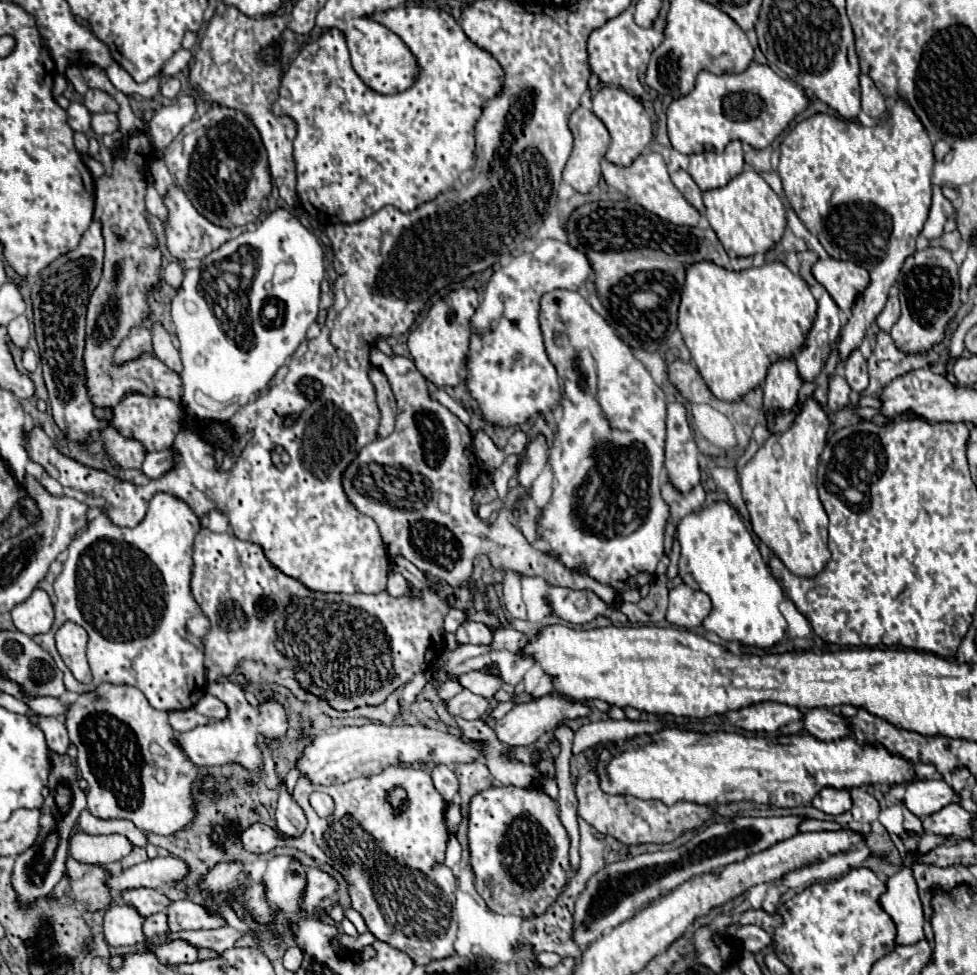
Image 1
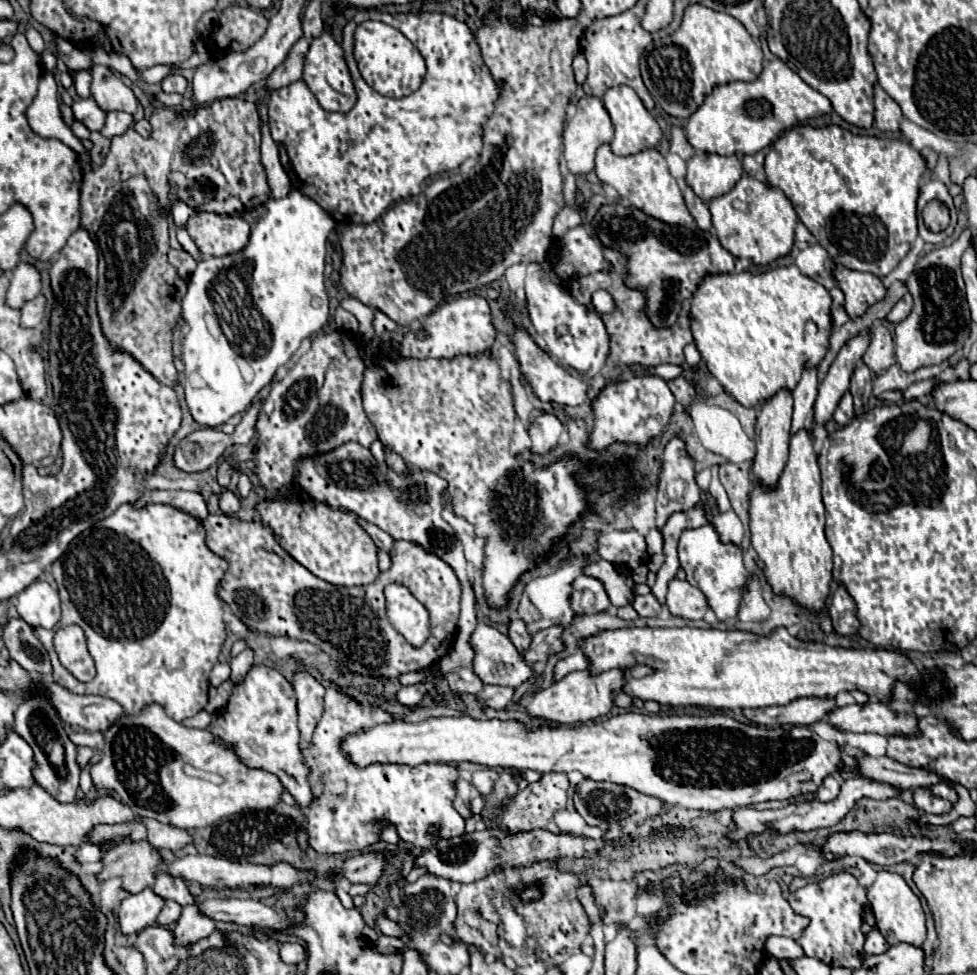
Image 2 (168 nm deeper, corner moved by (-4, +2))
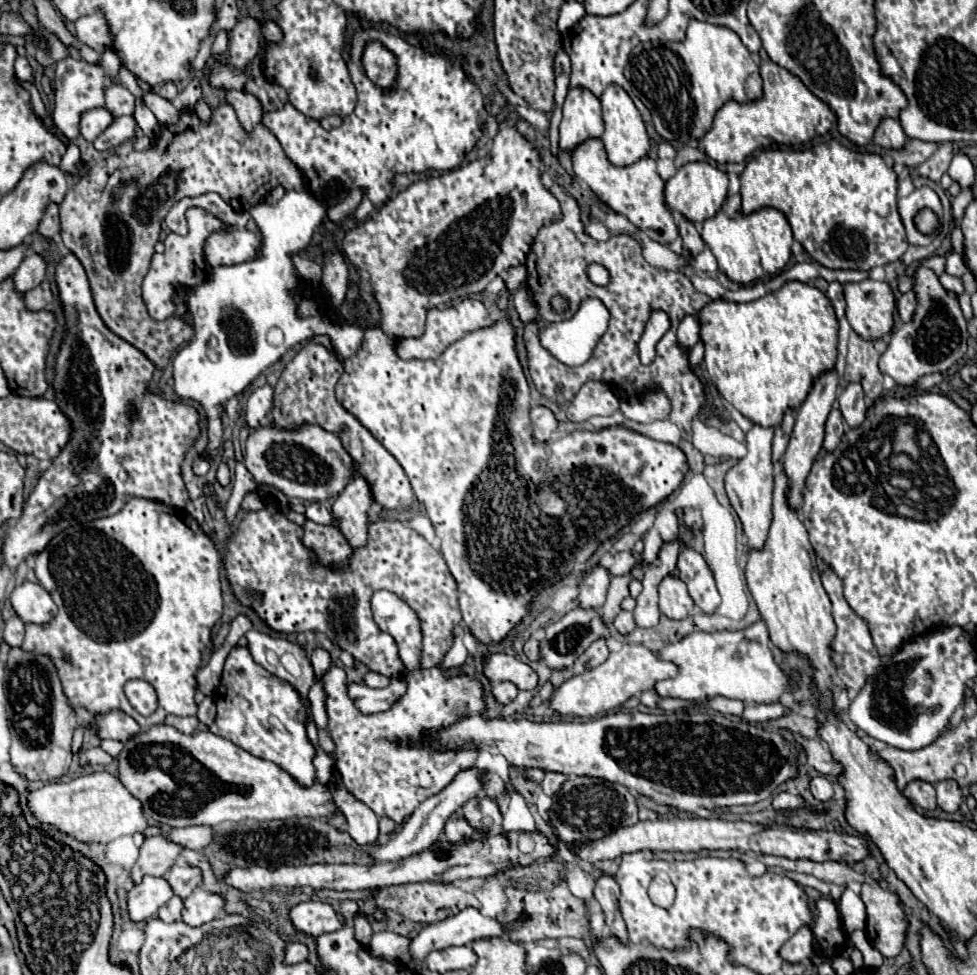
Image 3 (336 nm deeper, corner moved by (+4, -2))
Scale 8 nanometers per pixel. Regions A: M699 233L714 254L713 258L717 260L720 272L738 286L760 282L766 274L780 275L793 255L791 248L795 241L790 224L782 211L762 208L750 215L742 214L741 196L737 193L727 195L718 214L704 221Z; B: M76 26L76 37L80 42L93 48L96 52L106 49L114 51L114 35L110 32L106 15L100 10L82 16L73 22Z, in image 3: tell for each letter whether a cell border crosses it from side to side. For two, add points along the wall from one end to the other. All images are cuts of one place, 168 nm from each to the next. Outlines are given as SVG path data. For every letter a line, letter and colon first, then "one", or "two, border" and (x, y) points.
A: one
B: one

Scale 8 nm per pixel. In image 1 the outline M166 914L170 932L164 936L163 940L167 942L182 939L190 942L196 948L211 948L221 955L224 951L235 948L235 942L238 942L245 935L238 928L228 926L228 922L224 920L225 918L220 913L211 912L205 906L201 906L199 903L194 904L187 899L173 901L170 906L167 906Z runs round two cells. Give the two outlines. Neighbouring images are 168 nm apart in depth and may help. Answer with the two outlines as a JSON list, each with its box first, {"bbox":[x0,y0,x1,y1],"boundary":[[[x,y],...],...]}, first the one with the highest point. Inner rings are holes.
[{"bbox":[166,899,228,932],"boundary":[[[187,899],[173,901],[167,906],[166,914],[170,932],[215,929],[228,925],[220,913],[211,912],[205,906]]]},{"bbox":[163,925,244,955],"boundary":[[[226,925],[215,929],[169,932],[163,940],[167,942],[177,939],[186,940],[196,948],[211,948],[221,955],[224,951],[235,948],[235,942],[238,942],[244,935],[244,932],[240,932],[238,928]]]}]

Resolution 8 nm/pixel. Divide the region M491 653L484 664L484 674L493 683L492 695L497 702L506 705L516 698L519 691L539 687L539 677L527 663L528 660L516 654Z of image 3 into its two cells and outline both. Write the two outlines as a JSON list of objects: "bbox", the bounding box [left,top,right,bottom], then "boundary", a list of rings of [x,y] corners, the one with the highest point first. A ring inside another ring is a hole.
[{"bbox":[484,653,539,691],"boundary":[[[491,653],[484,664],[486,678],[493,682],[509,681],[516,684],[519,691],[534,690],[539,687],[539,677],[527,663],[528,660],[517,657],[516,654]]]},{"bbox":[492,682,519,704],"boundary":[[[493,682],[492,695],[496,698],[497,702],[500,702],[500,704],[510,704],[518,694],[519,690],[513,682]]]}]

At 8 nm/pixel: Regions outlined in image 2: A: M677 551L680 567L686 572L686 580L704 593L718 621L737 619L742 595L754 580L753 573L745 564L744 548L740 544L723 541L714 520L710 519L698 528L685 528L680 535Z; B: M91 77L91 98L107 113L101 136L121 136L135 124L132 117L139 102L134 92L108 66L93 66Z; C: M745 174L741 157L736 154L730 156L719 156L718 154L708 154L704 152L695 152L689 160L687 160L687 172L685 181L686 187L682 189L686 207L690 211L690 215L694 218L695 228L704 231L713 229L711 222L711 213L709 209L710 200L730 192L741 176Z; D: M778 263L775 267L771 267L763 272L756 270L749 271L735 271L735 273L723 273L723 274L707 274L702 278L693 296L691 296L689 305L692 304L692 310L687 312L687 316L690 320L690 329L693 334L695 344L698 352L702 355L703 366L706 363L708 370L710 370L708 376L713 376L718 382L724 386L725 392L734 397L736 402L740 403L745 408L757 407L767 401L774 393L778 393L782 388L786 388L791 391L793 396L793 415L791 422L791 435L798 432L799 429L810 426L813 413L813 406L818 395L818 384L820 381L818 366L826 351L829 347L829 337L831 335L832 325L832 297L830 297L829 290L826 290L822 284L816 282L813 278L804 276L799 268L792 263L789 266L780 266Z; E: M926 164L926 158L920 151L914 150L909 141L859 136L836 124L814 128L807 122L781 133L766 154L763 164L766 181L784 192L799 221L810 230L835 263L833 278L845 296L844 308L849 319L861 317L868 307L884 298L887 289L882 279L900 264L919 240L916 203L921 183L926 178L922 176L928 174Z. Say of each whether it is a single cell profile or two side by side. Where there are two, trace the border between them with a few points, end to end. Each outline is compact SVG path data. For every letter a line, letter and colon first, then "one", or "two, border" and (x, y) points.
A: one
B: two, border (106, 112), (122, 110), (133, 114)
C: two, border (687, 185), (701, 199), (708, 203)
D: two, border (817, 367), (814, 365), (807, 366), (801, 372), (791, 391)
E: two, border (835, 265), (839, 264), (858, 270), (870, 271), (881, 279)

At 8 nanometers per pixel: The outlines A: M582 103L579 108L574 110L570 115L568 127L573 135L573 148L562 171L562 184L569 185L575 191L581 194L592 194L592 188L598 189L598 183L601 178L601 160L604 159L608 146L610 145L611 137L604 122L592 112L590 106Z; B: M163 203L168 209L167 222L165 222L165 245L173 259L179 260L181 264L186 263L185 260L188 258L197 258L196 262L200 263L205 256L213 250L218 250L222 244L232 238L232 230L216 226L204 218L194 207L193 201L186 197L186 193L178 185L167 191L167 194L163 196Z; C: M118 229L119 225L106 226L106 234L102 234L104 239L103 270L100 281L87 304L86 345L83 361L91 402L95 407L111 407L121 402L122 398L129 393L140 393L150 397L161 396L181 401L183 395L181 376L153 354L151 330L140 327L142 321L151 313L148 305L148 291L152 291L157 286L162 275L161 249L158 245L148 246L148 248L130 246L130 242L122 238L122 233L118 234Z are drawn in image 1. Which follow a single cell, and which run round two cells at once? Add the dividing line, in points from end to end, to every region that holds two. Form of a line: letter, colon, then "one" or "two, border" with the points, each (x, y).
A: one
B: one
C: two, border (139, 326), (129, 330), (116, 348), (114, 360), (125, 362), (143, 352), (152, 353)

